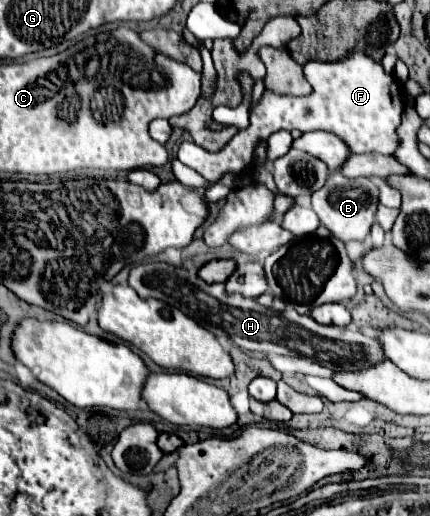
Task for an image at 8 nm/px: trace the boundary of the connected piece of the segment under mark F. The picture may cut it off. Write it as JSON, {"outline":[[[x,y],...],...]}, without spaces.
{"outline":[[[355,51],[349,59],[337,63],[319,63],[311,61],[303,67],[307,81],[313,91],[305,97],[275,95],[265,91],[261,101],[251,111],[251,125],[245,131],[239,131],[221,151],[209,153],[195,143],[181,143],[177,159],[201,173],[207,181],[217,181],[223,173],[245,173],[253,165],[253,149],[257,141],[267,139],[279,129],[299,129],[299,131],[329,131],[349,143],[351,153],[383,153],[391,155],[397,147],[397,123],[401,123],[399,101],[393,99],[393,77],[387,75],[381,63],[365,57],[361,51]]]}

